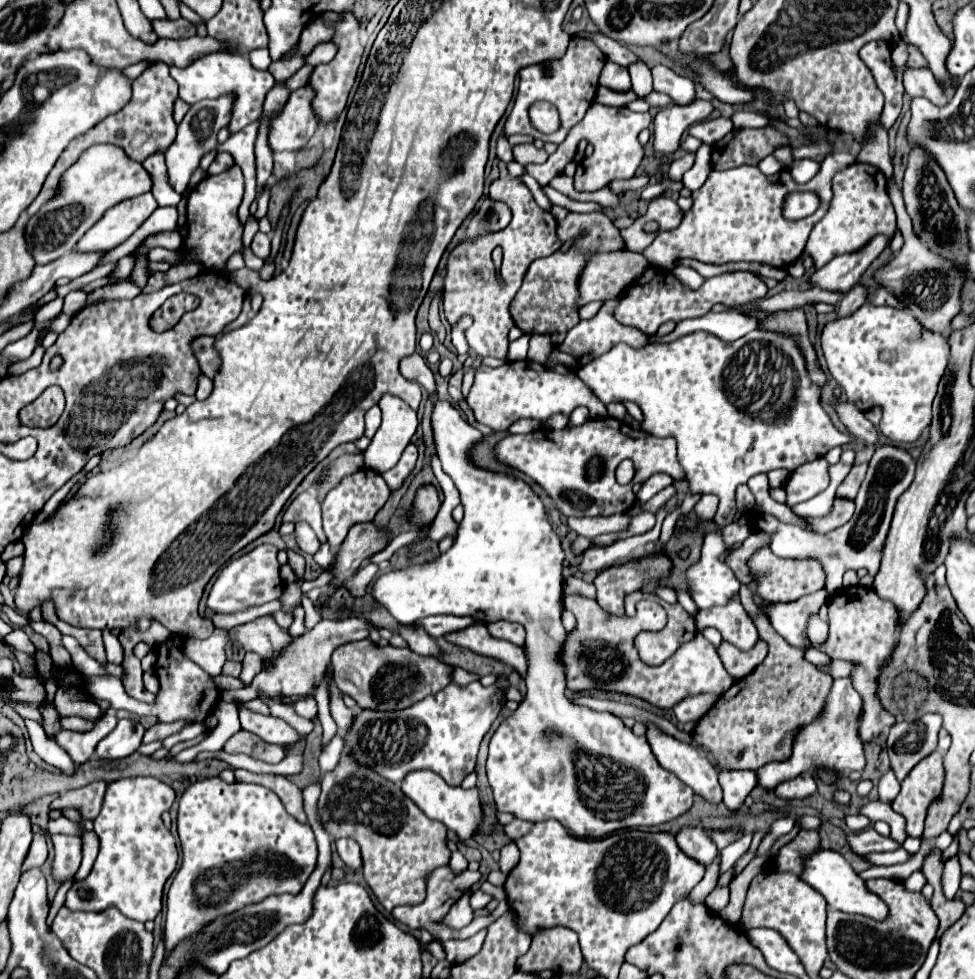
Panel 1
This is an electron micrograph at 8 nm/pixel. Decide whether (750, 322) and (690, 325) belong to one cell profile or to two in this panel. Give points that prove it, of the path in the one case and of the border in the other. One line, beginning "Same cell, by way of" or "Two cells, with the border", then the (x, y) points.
Same cell, by way of (721, 325)

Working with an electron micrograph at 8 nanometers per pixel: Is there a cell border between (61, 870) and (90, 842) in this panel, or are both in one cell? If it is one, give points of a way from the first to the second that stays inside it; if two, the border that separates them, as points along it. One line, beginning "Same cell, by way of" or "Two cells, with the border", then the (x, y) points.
Two cells, with the border (75, 879), (76, 874), (79, 872), (81, 861), (83, 858), (81, 836)

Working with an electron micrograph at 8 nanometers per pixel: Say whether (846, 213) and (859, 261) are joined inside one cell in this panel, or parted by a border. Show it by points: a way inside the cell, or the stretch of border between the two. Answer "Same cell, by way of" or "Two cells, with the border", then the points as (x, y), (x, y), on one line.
Two cells, with the border (818, 269), (823, 268), (828, 262), (836, 259), (836, 256), (852, 255), (852, 252), (863, 251), (876, 236), (884, 235), (885, 239), (890, 240)

